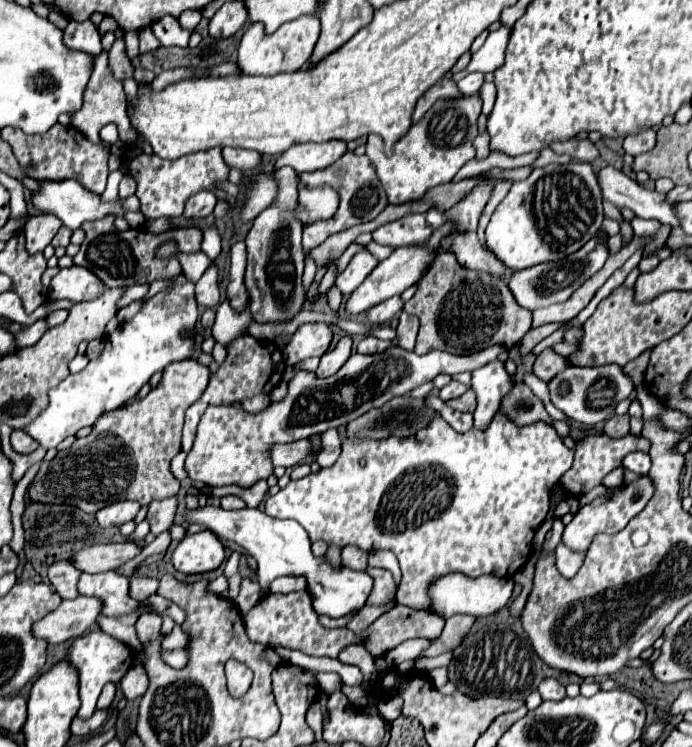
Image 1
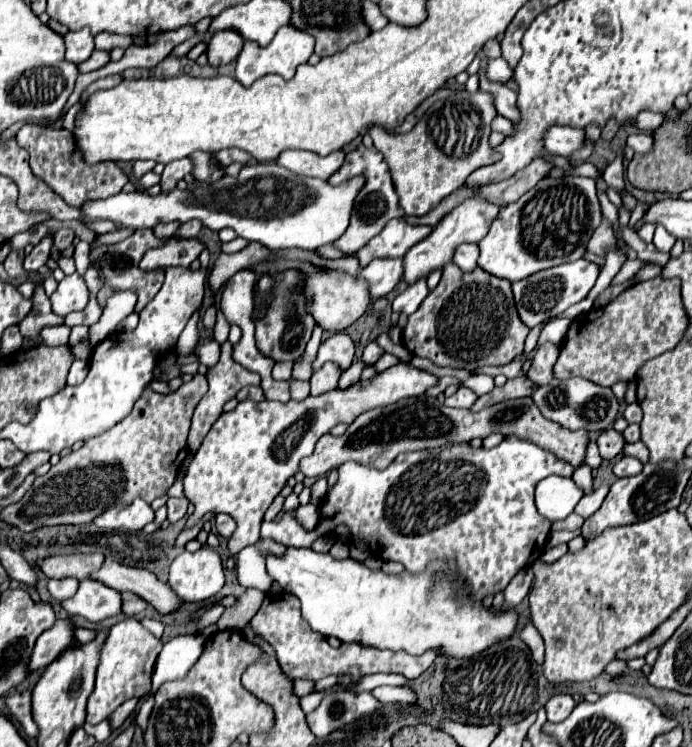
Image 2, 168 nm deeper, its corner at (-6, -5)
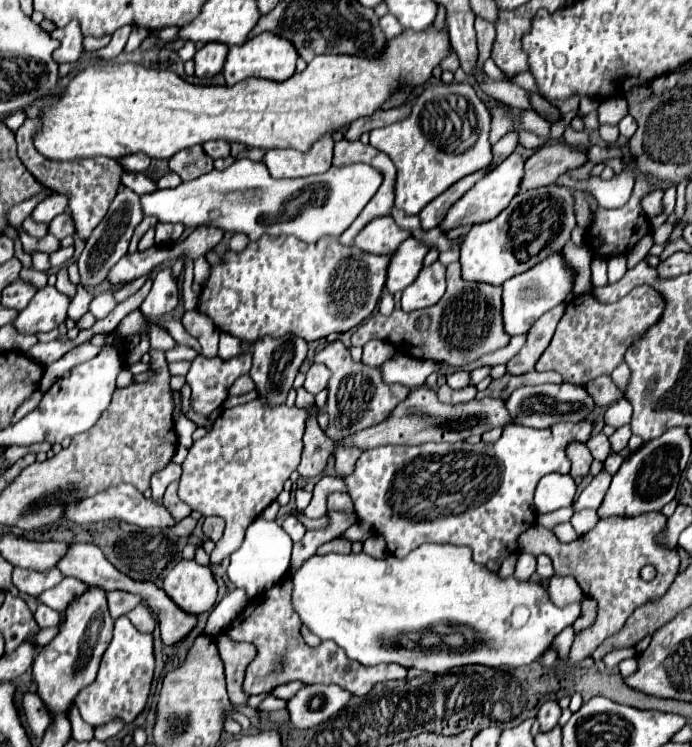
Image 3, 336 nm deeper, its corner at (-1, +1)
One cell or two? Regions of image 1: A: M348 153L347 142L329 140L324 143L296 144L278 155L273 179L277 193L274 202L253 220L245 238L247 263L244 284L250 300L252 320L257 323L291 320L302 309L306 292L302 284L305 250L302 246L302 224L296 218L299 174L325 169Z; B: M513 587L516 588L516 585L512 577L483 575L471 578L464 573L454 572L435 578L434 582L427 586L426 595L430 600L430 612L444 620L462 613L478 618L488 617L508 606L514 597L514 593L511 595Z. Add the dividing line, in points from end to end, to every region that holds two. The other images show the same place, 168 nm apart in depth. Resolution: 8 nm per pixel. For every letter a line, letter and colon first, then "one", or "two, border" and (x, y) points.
A: two, border (275, 168), (288, 165), (298, 174)
B: one

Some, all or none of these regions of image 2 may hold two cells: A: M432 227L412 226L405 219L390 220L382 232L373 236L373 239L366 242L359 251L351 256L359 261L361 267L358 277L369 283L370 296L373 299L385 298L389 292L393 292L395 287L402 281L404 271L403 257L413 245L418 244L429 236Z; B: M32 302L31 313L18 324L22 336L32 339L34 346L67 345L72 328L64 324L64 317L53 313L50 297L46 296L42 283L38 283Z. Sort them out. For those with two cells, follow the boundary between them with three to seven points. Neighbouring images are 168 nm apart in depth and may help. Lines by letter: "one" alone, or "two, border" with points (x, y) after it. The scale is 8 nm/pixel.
A: two, border (402, 257), (375, 258), (361, 269)
B: two, border (63, 324), (46, 326), (39, 333), (44, 344)

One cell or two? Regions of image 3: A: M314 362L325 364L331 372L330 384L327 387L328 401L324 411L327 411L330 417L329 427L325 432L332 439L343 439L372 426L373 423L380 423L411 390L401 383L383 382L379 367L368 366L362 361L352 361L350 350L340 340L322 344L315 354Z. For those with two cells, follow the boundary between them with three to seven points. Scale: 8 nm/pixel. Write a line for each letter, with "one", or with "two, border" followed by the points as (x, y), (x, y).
A: one

